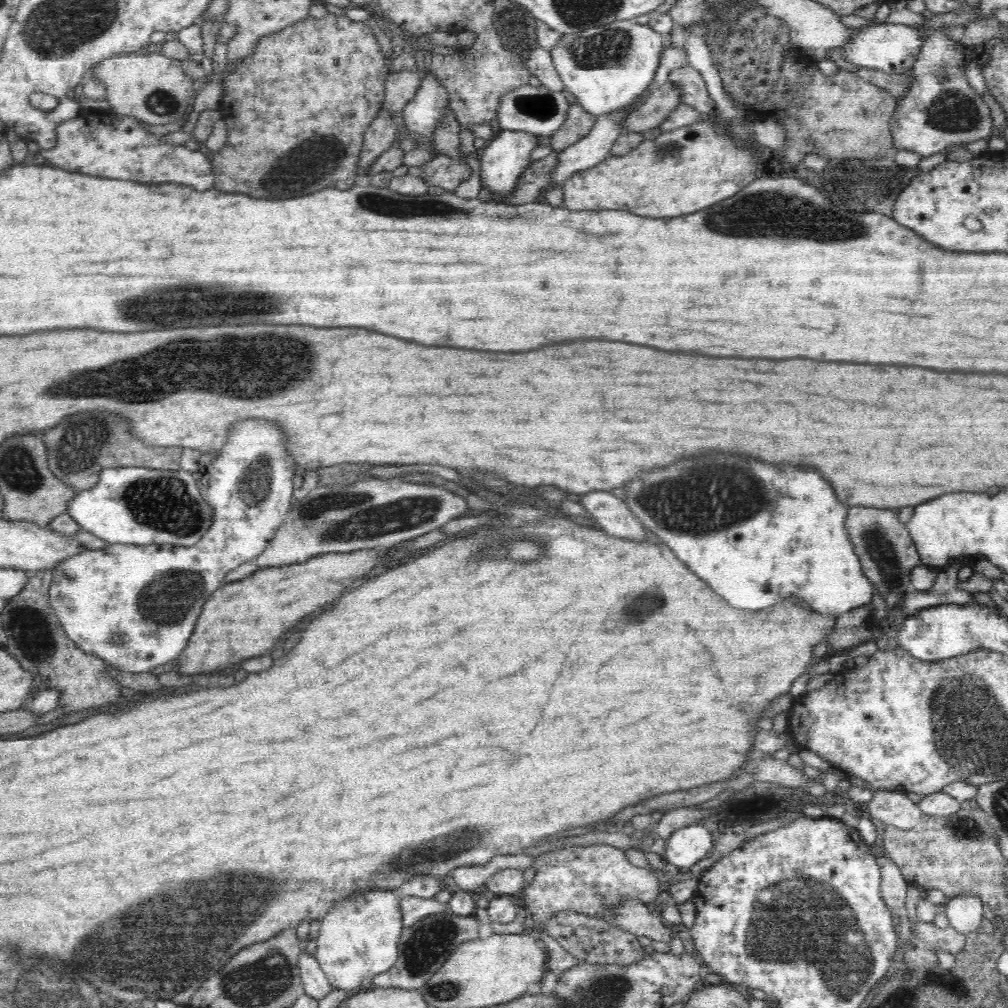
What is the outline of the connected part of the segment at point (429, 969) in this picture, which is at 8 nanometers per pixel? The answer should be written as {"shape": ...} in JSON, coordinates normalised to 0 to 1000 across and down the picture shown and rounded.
{"shape":[[[446,901],[435,907],[429,907],[399,922],[395,938],[395,950],[388,961],[369,970],[370,980],[401,980],[403,982],[416,981],[429,970],[430,966],[446,950],[456,936],[476,932],[476,918],[474,911],[456,909]]]}

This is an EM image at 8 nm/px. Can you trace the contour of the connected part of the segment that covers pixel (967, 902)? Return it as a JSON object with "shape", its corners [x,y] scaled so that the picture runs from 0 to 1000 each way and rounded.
{"shape":[[[960,886],[949,888],[936,897],[941,919],[956,927],[963,926],[972,919],[974,901],[974,893]]]}

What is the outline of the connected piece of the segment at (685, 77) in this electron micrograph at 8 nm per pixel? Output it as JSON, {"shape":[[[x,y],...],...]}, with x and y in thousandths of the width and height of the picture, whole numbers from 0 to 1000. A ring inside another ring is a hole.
{"shape":[[[686,64],[672,66],[664,70],[664,83],[667,83],[672,91],[676,93],[676,101],[687,105],[696,114],[710,112],[710,105],[704,92],[701,82],[698,81],[697,73]]]}

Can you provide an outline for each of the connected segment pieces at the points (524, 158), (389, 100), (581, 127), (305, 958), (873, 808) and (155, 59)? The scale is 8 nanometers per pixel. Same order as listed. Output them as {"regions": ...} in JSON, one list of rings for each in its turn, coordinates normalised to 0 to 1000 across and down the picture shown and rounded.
{"regions":[[[[498,129],[492,136],[488,136],[480,147],[476,162],[476,177],[478,187],[483,187],[489,192],[486,200],[500,201],[512,187],[513,179],[524,164],[528,163],[527,153],[535,145],[535,135],[522,130]]],[[[411,69],[391,71],[385,74],[382,81],[380,109],[390,113],[390,117],[397,117],[403,103],[407,101],[417,87],[418,80]]],[[[573,103],[565,104],[560,125],[546,136],[548,137],[548,148],[557,150],[571,143],[573,139],[580,137],[590,124],[591,116],[588,113],[581,111]]],[[[300,943],[297,948],[296,958],[300,976],[302,977],[302,985],[306,988],[319,991],[331,981],[321,963],[319,963],[319,959],[313,949],[310,949],[304,943]]],[[[872,784],[867,787],[856,801],[857,808],[871,812],[893,823],[903,823],[916,811],[912,798],[908,798],[899,787],[884,784]]],[[[121,53],[93,63],[89,75],[103,82],[106,99],[113,111],[136,117],[153,125],[178,121],[185,115],[192,95],[192,79],[181,69],[176,59],[158,54]]]]}

